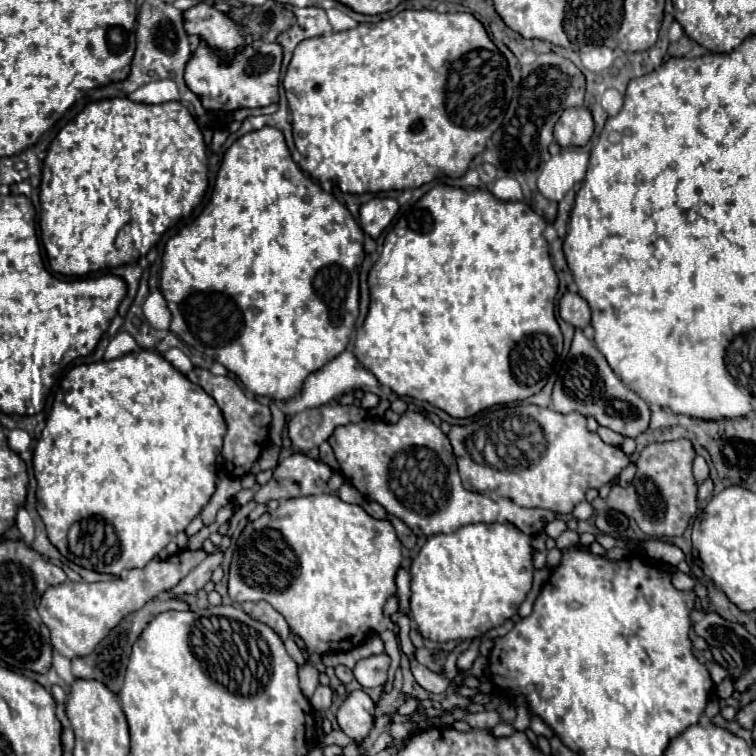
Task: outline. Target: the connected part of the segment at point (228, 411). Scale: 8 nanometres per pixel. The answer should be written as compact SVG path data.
M194 367L188 373L188 379L192 383L198 383L206 393L210 393L216 399L218 407L222 409L226 425L228 425L228 433L224 437L224 447L222 447L222 457L226 459L226 463L228 463L226 467L232 477L244 477L250 471L252 463L260 457L262 447L266 445L268 429L270 429L268 425L272 421L270 409L256 399L248 399L244 395L244 391L240 389L240 385L230 377L218 377L218 375L212 375L208 369Z

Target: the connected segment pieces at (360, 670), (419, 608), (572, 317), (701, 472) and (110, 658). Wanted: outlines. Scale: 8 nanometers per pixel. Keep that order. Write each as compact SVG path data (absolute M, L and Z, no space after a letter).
M386 653L370 655L360 659L352 669L352 673L362 687L382 687L388 679L388 665L390 657Z
M474 523L456 533L430 535L410 567L410 615L430 641L464 641L488 633L518 613L532 577L530 537L510 523Z
M564 293L564 297L560 299L560 317L566 321L566 323L570 323L570 325L574 325L576 329L584 329L586 325L590 325L590 307L588 307L588 303L580 297L580 295L576 295L576 293Z
M700 455L694 459L694 479L696 479L698 487L704 483L704 479L708 479L708 465L706 465L704 457L700 457Z
M160 595L160 597L152 599L150 603L146 603L142 609L138 609L136 613L126 615L126 617L122 619L122 623L118 623L118 627L114 627L114 631L110 631L110 635L106 635L106 639L102 639L102 643L98 643L98 647L96 647L90 655L72 659L72 673L74 673L74 677L98 679L98 681L106 683L112 693L118 693L120 687L122 687L122 681L124 681L124 671L126 671L128 657L130 657L130 651L132 651L134 641L138 639L138 635L142 633L142 629L148 625L150 619L154 619L158 613L168 611L168 609L190 611L190 605L184 603L184 601L176 601L176 599L170 599L170 597L166 597L166 595Z

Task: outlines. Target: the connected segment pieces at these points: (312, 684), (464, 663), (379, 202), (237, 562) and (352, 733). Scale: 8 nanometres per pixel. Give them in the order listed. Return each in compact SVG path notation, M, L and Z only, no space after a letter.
M304 665L304 667L300 667L298 675L300 675L300 689L310 699L314 689L318 687L318 671L314 667L310 667L310 665Z
M470 645L466 651L462 651L460 653L460 657L458 657L458 669L470 669L472 667L472 663L474 663L474 659L478 657L478 645Z
M374 197L360 207L360 225L372 239L376 239L390 225L396 211L398 203L394 199Z
M334 493L286 499L278 509L264 513L244 527L230 563L228 593L232 601L238 603L268 601L282 613L292 633L296 633L312 653L348 651L374 633L380 635L386 629L394 629L394 623L384 617L382 609L396 593L396 573L402 561L400 549L402 545L390 521L374 519L360 505L344 503Z
M352 691L338 709L340 729L354 741L362 741L374 727L374 701L364 691Z

